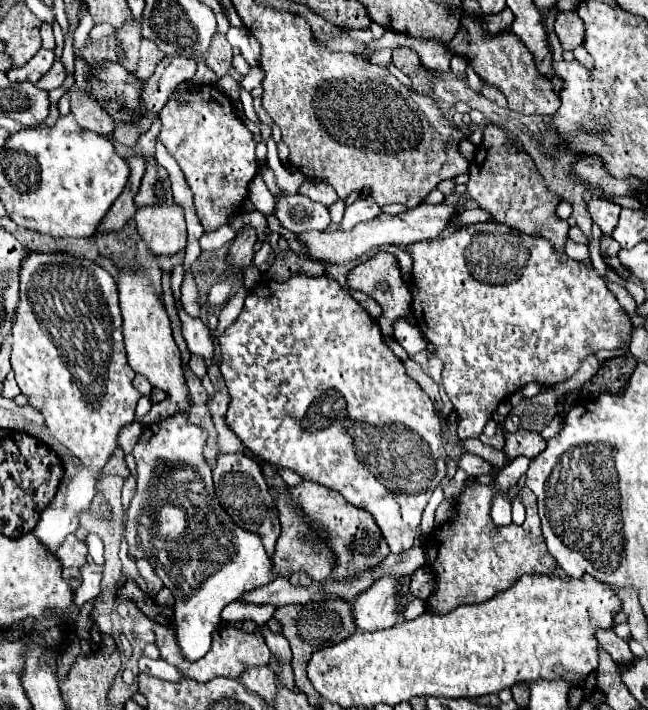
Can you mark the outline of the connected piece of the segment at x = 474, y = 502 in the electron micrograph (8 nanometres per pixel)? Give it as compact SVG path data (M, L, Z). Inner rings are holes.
M474 482L466 486L458 496L454 518L440 524L426 538L426 562L434 570L438 582L436 592L428 600L428 612L448 614L464 604L480 604L484 600L490 600L498 592L510 588L522 574L554 574L556 560L548 552L542 538L540 518L536 510L536 494L528 486L510 486L506 490L506 498L510 502L514 498L522 500L526 508L526 522L522 526L496 526L490 518L490 508L496 492L500 492L496 484L484 486Z

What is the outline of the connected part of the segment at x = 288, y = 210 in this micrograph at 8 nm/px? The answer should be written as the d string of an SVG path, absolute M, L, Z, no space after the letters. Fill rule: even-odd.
M304 194L284 196L278 202L276 216L280 224L294 234L308 232L308 230L326 230L330 224L328 208L310 200Z

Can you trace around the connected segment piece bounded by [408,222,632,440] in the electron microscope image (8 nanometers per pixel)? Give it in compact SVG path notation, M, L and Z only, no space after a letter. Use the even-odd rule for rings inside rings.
M484 222L484 224L468 224L468 226L460 226L456 232L452 232L448 238L444 240L422 240L420 244L412 244L408 246L412 260L414 260L414 270L410 274L410 292L412 292L412 316L418 328L422 328L422 334L428 338L428 342L434 344L434 354L444 362L444 370L442 370L442 384L444 390L450 398L450 402L454 404L456 412L458 412L458 436L464 438L478 438L486 426L486 422L492 418L492 412L514 392L522 390L526 384L536 382L540 386L554 386L560 384L564 380L568 380L582 364L582 360L588 354L594 354L598 350L614 350L620 346L628 344L630 332L632 332L632 324L628 314L624 312L624 308L618 304L618 300L614 298L614 294L606 288L604 280L596 274L596 270L590 264L584 262L576 262L570 260L568 256L560 258L554 248L540 238L528 236L528 234L520 234L504 224L496 224L496 222Z

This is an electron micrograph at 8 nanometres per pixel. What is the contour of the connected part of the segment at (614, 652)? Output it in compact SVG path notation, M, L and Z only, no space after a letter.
M598 628L596 630L596 640L598 644L614 658L614 662L622 664L622 662L628 662L632 660L632 652L628 648L628 644L614 634L614 630L604 630L604 628Z

